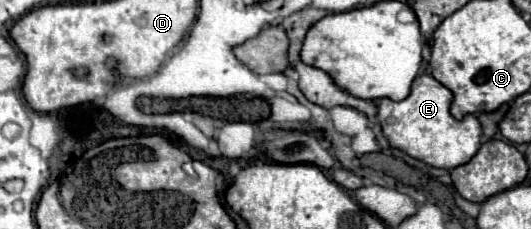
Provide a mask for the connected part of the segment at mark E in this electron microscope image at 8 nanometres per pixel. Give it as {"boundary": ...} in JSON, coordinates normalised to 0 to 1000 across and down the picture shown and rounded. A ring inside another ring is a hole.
{"boundary":[[[793,323],[778,349],[774,410],[763,437],[740,445],[733,428],[721,428],[714,445],[710,515],[718,533],[725,603],[740,646],[759,655],[763,672],[815,734],[853,742],[868,716],[879,716],[898,672],[906,638],[906,541],[898,507],[876,507],[872,524],[857,524],[846,498],[849,437],[849,393],[827,367],[815,332]]]}

